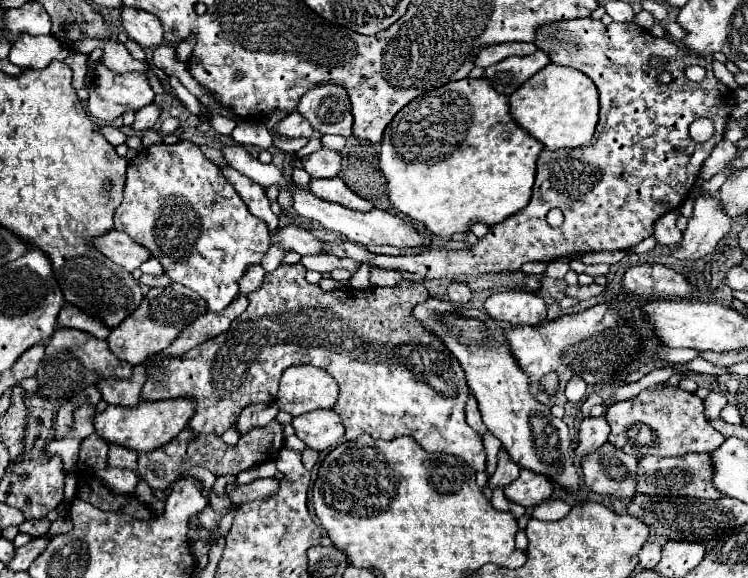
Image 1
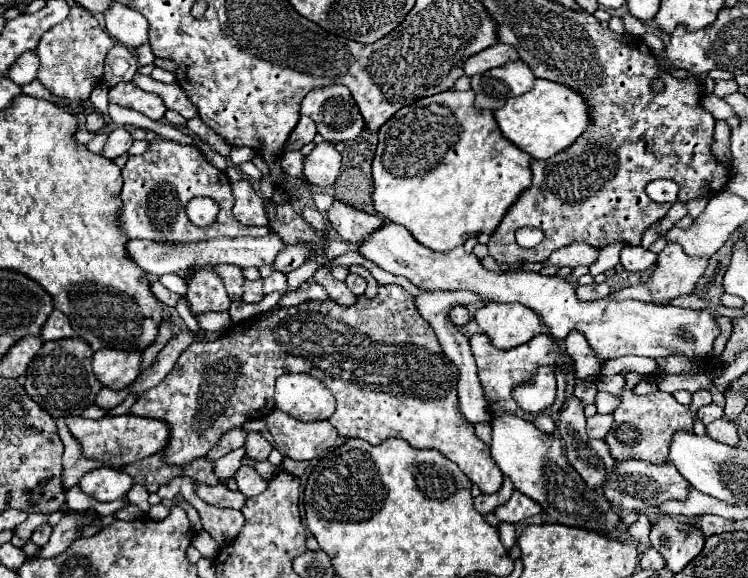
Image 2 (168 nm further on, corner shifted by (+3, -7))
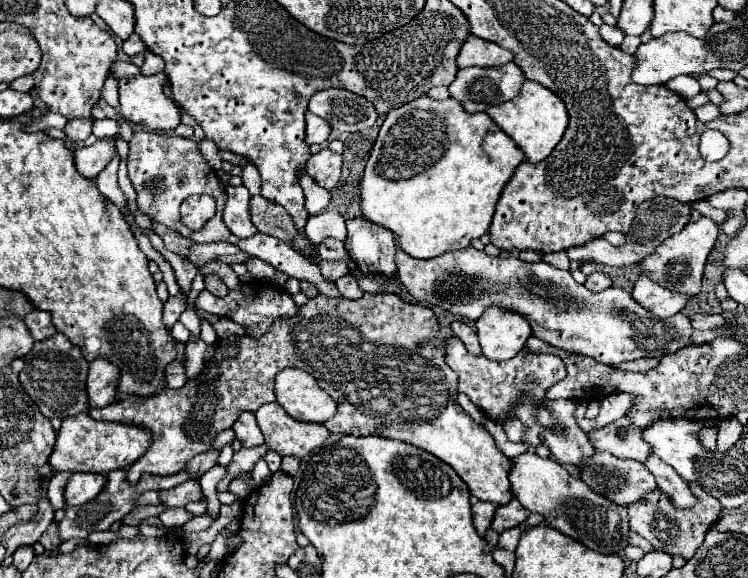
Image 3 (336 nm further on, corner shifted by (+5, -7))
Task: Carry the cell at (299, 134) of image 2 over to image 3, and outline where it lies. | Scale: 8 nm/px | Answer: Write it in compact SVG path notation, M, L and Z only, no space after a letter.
M310 111L306 113L306 143L324 143L330 137L330 125Z

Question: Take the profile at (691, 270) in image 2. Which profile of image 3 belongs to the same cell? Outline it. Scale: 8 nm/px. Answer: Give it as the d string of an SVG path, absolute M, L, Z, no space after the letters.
M648 275L638 277L638 283L634 285L632 295L634 295L634 299L638 299L638 303L644 309L652 311L658 317L676 315L690 301L688 295L678 295L678 291L668 291L668 287L654 283Z

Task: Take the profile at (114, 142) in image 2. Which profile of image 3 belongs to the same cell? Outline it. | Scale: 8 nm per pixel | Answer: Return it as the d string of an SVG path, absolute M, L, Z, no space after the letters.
M98 139L94 145L76 151L74 163L84 177L98 177L98 173L108 167L114 155L116 155L116 139Z

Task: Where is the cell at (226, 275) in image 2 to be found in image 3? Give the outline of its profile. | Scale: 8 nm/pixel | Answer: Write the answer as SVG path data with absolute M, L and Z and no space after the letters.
M204 275L204 285L206 285L206 289L212 293L212 295L216 295L216 297L226 297L228 295L228 287L222 283L222 279L218 279L216 275Z

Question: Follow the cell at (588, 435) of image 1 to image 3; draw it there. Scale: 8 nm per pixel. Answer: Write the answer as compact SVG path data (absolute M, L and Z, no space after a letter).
M614 393L614 395L608 395L602 399L602 407L600 407L600 413L596 419L578 419L578 425L582 427L582 431L590 433L598 427L604 427L616 419L620 419L622 415L628 413L628 409L632 407L634 403L634 395L626 395L626 393Z

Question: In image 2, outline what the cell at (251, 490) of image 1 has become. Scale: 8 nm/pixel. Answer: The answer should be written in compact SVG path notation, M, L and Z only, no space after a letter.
M196 483L196 495L208 505L216 505L216 507L242 509L242 505L246 503L246 497L240 491L230 491L224 483L218 483L218 485Z

